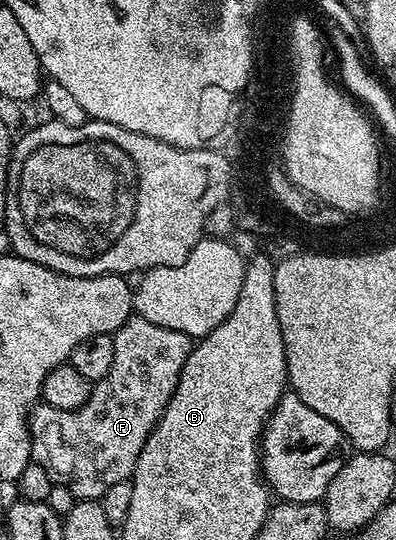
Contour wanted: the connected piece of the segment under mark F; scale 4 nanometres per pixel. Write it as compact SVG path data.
M131 315L112 336L116 347L112 371L108 371L104 379L91 384L84 407L60 411L51 405L39 403L28 413L32 461L47 472L53 484L68 487L74 498L83 501L97 501L102 498L104 491L108 491L108 487L133 478L140 451L144 451L148 435L152 435L156 423L164 415L192 348L192 339L188 334L148 323L148 319L137 315Z

